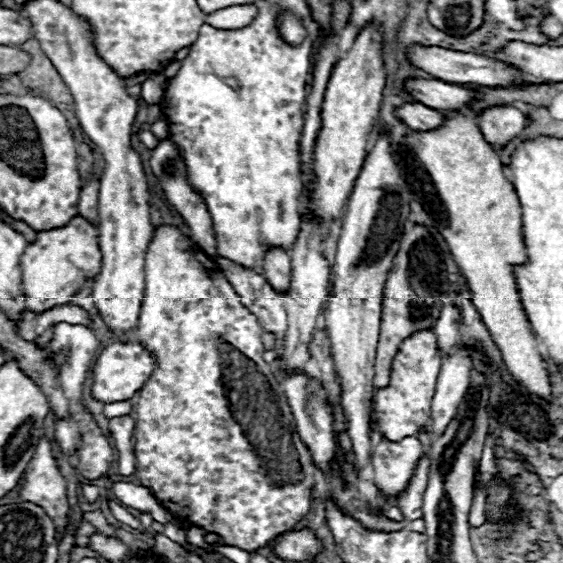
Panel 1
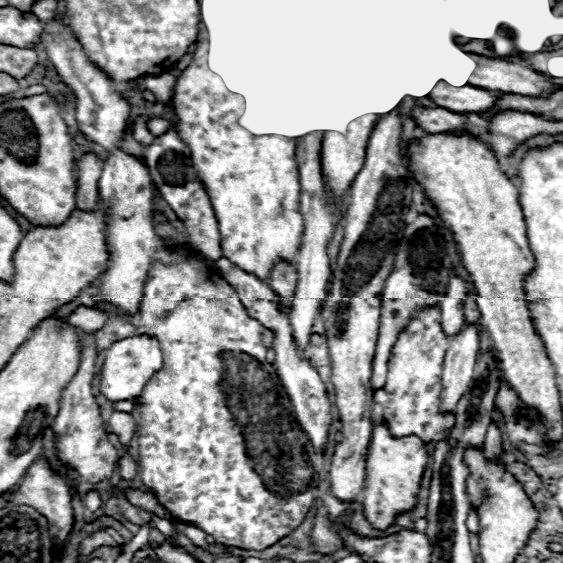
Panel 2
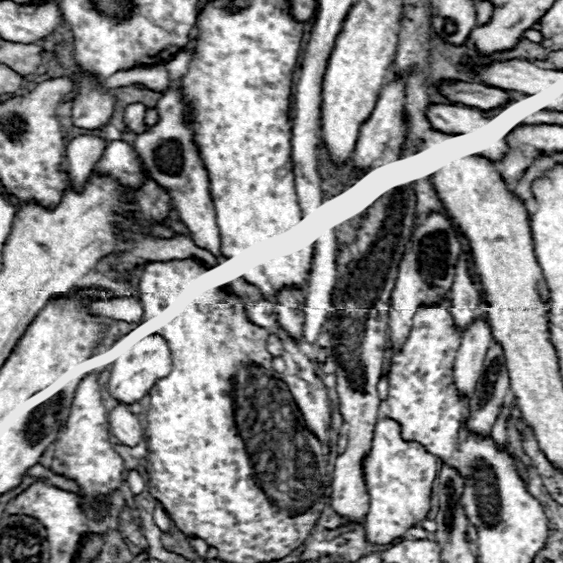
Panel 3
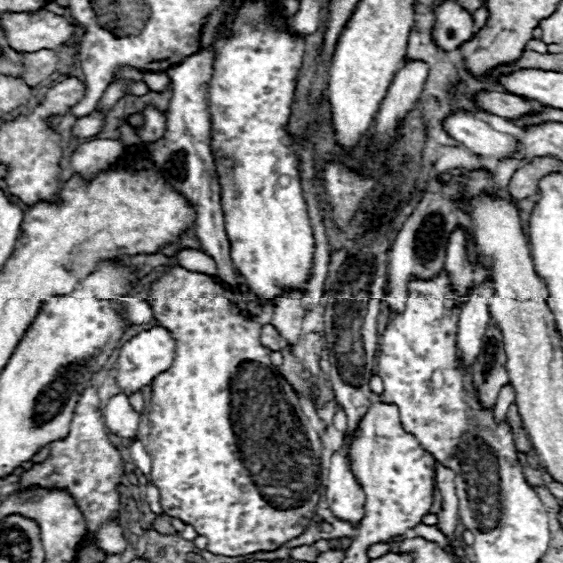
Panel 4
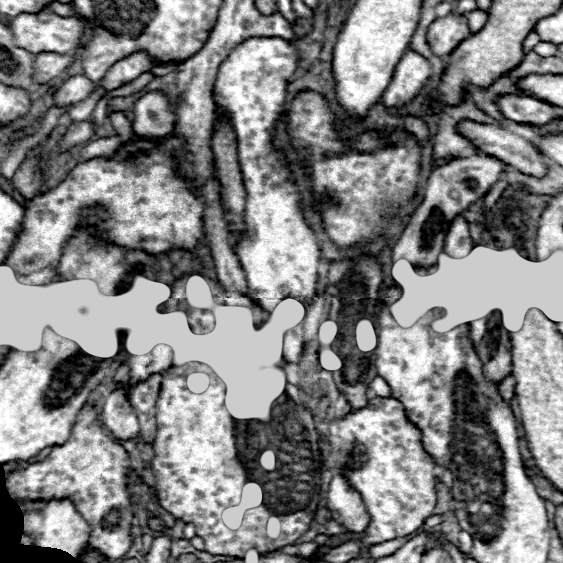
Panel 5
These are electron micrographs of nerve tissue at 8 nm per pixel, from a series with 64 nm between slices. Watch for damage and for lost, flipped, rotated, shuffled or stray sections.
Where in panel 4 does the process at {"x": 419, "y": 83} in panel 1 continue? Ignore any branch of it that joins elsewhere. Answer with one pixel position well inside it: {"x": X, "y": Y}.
{"x": 509, "y": 106}

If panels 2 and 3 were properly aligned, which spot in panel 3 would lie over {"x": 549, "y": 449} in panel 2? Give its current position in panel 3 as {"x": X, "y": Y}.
{"x": 552, "y": 454}

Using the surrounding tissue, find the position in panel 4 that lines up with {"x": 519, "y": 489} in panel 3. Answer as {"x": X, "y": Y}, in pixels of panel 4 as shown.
{"x": 516, "y": 485}

